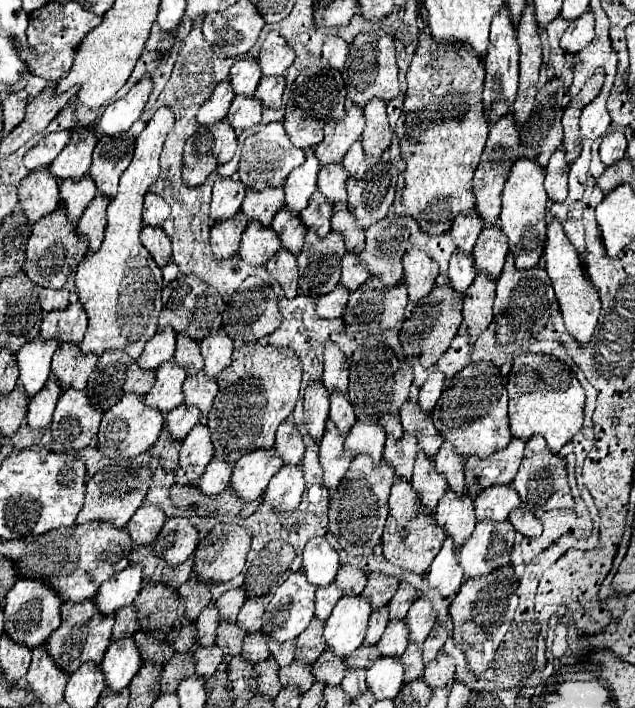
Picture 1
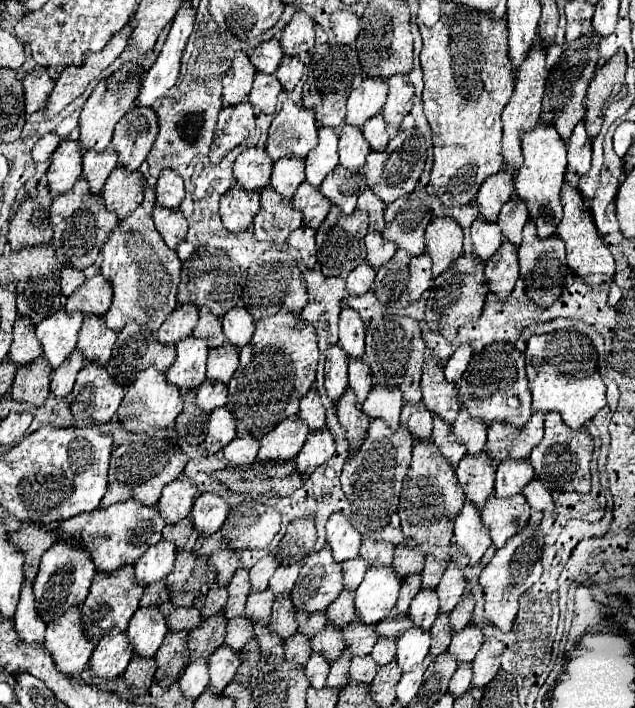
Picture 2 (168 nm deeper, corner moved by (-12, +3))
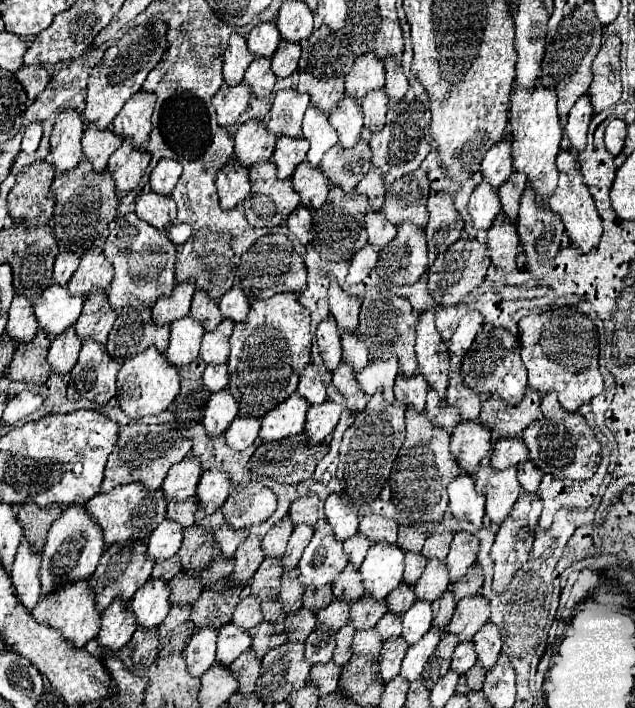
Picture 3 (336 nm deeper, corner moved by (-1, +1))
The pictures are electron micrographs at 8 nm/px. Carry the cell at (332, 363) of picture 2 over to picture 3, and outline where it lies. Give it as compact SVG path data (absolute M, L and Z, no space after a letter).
M331 315L317 325L315 337L317 337L321 357L327 365L327 369L331 369L331 371L337 369L337 365L341 363L341 357L343 357L343 349L341 349L341 331Z

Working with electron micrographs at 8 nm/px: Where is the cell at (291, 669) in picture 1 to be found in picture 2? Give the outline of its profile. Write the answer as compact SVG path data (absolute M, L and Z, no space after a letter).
M324 627L322 633L318 633L316 637L310 639L310 647L312 653L320 653L326 657L328 663L334 663L340 653L344 651L344 639L342 639L342 631L336 631L336 627Z

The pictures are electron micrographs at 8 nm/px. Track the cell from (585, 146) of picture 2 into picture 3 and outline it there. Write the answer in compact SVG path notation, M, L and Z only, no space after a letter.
M581 95L581 99L577 99L577 103L571 107L569 111L569 119L565 125L565 133L569 137L571 149L573 151L581 151L585 149L587 143L587 127L593 115L593 107L591 107L591 99L589 95Z

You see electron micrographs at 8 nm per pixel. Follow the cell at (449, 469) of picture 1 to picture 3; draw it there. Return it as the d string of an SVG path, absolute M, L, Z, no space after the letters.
M459 369L449 373L447 401L449 401L449 405L453 405L453 407L457 407L461 411L461 417L479 417L481 395L463 385L463 377L461 377Z

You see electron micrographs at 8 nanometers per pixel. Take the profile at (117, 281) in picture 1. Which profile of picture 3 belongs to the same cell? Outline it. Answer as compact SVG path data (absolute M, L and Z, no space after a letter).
M127 213L125 217L119 217L115 221L103 253L115 267L115 277L109 287L109 303L113 305L113 309L121 309L135 299L141 299L147 307L153 307L153 301L157 301L157 297L169 295L169 291L173 291L177 247L169 239L167 231L161 233L161 229L151 227L147 225L147 221L135 217L135 213Z

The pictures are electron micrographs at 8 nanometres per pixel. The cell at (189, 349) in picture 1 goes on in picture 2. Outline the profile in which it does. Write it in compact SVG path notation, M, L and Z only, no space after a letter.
M204 307L200 309L200 319L198 319L198 325L194 327L192 335L198 339L204 339L210 349L216 349L216 347L220 347L220 343L224 343L224 335L220 331L220 319L216 319Z

